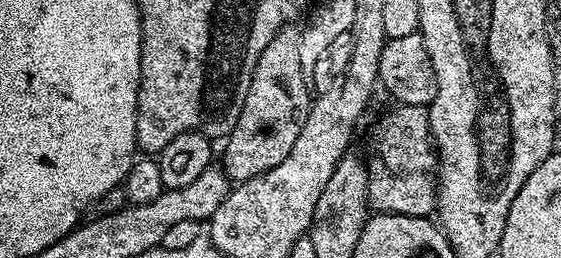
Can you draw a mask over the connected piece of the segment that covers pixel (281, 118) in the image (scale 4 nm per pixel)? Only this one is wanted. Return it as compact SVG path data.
M300 26L281 27L279 33L267 41L267 49L259 53L259 61L255 61L255 73L251 73L251 89L247 89L247 101L243 101L239 121L235 121L235 129L231 129L223 143L223 170L234 184L245 183L251 177L259 177L275 169L275 165L279 165L279 161L291 153L307 121L311 87L303 81L303 73L299 69L300 41Z

